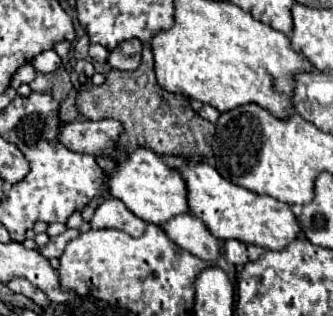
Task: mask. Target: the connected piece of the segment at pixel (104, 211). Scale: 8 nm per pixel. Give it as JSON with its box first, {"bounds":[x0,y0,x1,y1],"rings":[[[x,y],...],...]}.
{"bounds":[91,199,147,237],"rings":[[[105,199],[95,209],[91,229],[119,229],[131,237],[141,237],[147,229],[147,221],[133,215],[121,199]]]}

